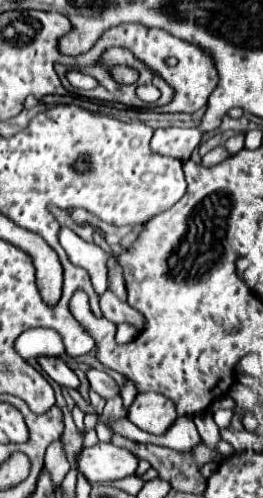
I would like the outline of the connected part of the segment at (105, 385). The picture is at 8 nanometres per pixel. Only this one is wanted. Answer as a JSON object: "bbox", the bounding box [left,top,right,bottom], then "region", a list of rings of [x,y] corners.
{"bbox":[87,370,119,400],"region":[[[87,370],[87,378],[89,378],[91,388],[93,388],[99,396],[103,396],[103,398],[109,400],[109,398],[113,398],[113,396],[119,394],[117,382],[115,382],[109,374],[105,374],[103,370]]]}

